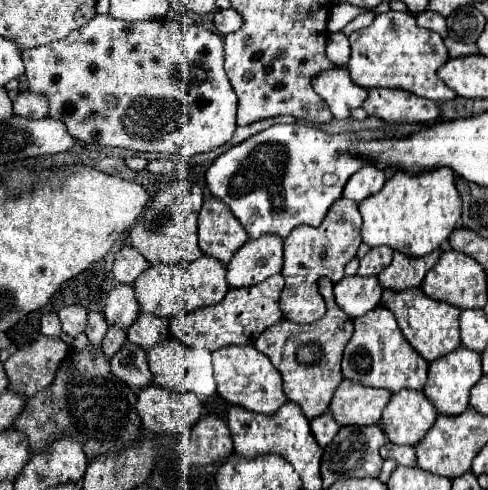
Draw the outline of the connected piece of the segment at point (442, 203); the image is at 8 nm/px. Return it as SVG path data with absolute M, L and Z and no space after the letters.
M439 168L433 172L421 172L409 176L407 172L395 172L393 178L385 182L385 188L377 196L369 196L359 204L363 216L361 238L369 248L389 246L411 258L421 258L441 248L451 232L461 220L461 198L455 188L455 176L449 168Z

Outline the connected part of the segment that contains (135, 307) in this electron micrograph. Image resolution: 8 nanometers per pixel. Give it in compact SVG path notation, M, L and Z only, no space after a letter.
M119 284L117 288L113 288L107 296L103 314L105 314L105 320L109 326L127 330L139 316L139 304L137 304L133 286Z

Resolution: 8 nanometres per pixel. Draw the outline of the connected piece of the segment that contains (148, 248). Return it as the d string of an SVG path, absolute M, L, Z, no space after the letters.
M169 182L143 212L131 230L131 246L145 256L149 264L181 264L201 256L197 246L197 216L203 204L203 192L195 182Z

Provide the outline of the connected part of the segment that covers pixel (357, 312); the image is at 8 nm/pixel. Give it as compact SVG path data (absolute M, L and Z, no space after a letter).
M375 276L343 278L333 288L333 294L335 294L335 302L339 304L339 308L345 310L345 314L349 314L351 318L357 318L373 310L381 300L381 288L377 288Z

